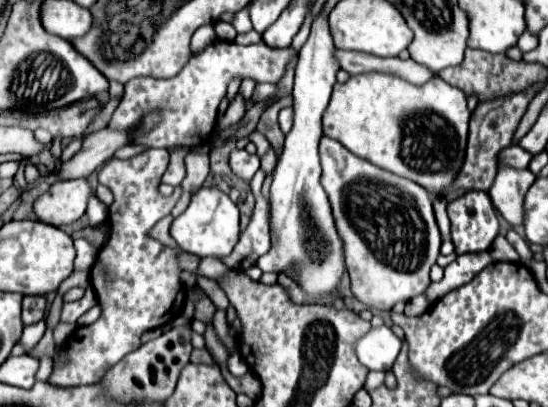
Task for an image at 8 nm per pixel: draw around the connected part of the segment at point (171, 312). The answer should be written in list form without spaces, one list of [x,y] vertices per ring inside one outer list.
[[[151,149],[131,159],[111,159],[99,173],[99,183],[107,185],[115,201],[109,205],[109,239],[101,247],[95,265],[91,267],[91,285],[97,293],[101,317],[87,325],[77,327],[65,343],[65,361],[53,363],[47,381],[55,387],[93,385],[119,363],[125,355],[141,345],[141,335],[149,329],[171,323],[185,303],[185,289],[181,285],[179,255],[181,249],[165,247],[149,237],[151,227],[171,213],[181,187],[175,187],[171,197],[161,197],[161,175],[169,165],[167,149]]]

